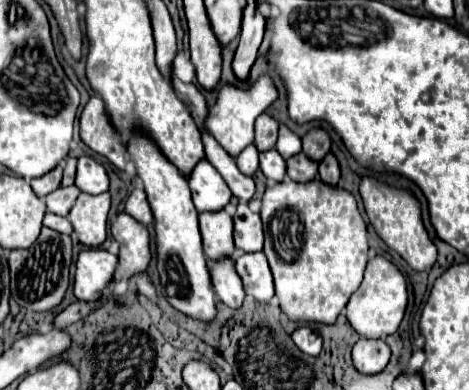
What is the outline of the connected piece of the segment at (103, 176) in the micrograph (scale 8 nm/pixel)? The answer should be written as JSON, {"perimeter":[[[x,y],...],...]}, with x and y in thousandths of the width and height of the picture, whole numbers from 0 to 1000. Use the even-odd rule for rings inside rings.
{"perimeter":[[[173,400],[168,426],[164,426],[160,472],[173,482],[173,492],[186,492],[186,497],[228,492],[232,487],[228,431],[194,400]]]}

